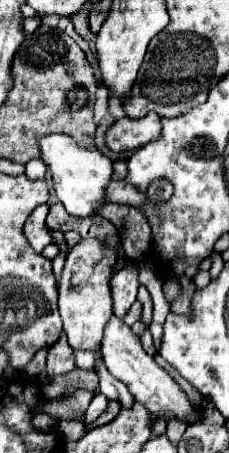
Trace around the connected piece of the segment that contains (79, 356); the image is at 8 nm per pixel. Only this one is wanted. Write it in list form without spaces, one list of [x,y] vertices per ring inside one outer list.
[[[74,350],[74,360],[76,360],[76,366],[78,366],[78,368],[92,368],[96,356],[100,356],[100,350],[98,350],[98,352]]]

